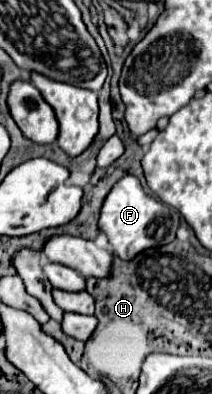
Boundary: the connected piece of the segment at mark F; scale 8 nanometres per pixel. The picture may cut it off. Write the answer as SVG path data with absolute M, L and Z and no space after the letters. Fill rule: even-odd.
M123 176L107 194L97 226L107 236L113 254L129 262L147 248L159 248L173 242L179 226L179 212L175 212L175 208L169 208L161 200L147 196L135 176Z

